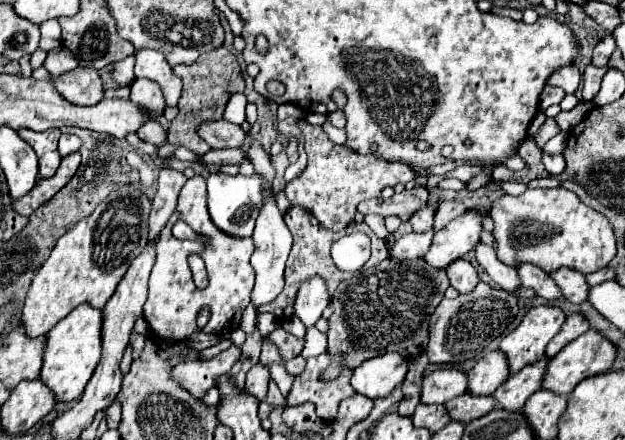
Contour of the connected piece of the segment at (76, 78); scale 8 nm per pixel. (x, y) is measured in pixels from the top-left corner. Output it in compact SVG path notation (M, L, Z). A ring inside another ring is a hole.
M45 67L33 69L35 79L47 79L55 85L55 89L73 105L97 105L103 99L103 85L97 71L87 67L77 67L61 77L51 79Z

